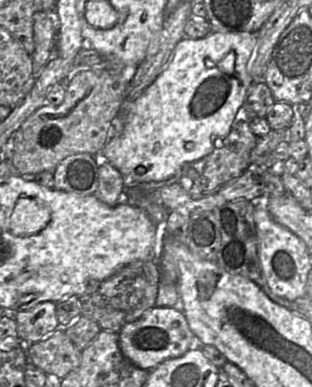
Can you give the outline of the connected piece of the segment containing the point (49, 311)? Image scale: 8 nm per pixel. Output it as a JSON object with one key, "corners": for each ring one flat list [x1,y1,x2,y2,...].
{"corners":[[44,301,29,310,18,311,17,332,20,341,35,343,53,333,59,324,56,303]]}

